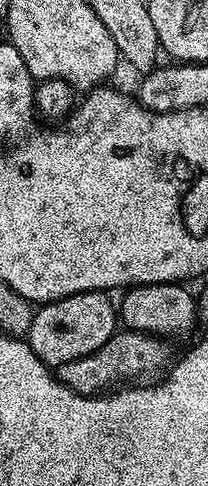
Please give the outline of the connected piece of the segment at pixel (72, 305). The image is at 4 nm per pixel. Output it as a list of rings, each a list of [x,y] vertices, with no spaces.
[[[82,292],[38,305],[25,335],[33,354],[45,365],[58,366],[73,362],[73,358],[85,358],[85,354],[93,354],[93,350],[101,350],[117,331],[117,308],[107,296],[110,295],[103,292]]]

